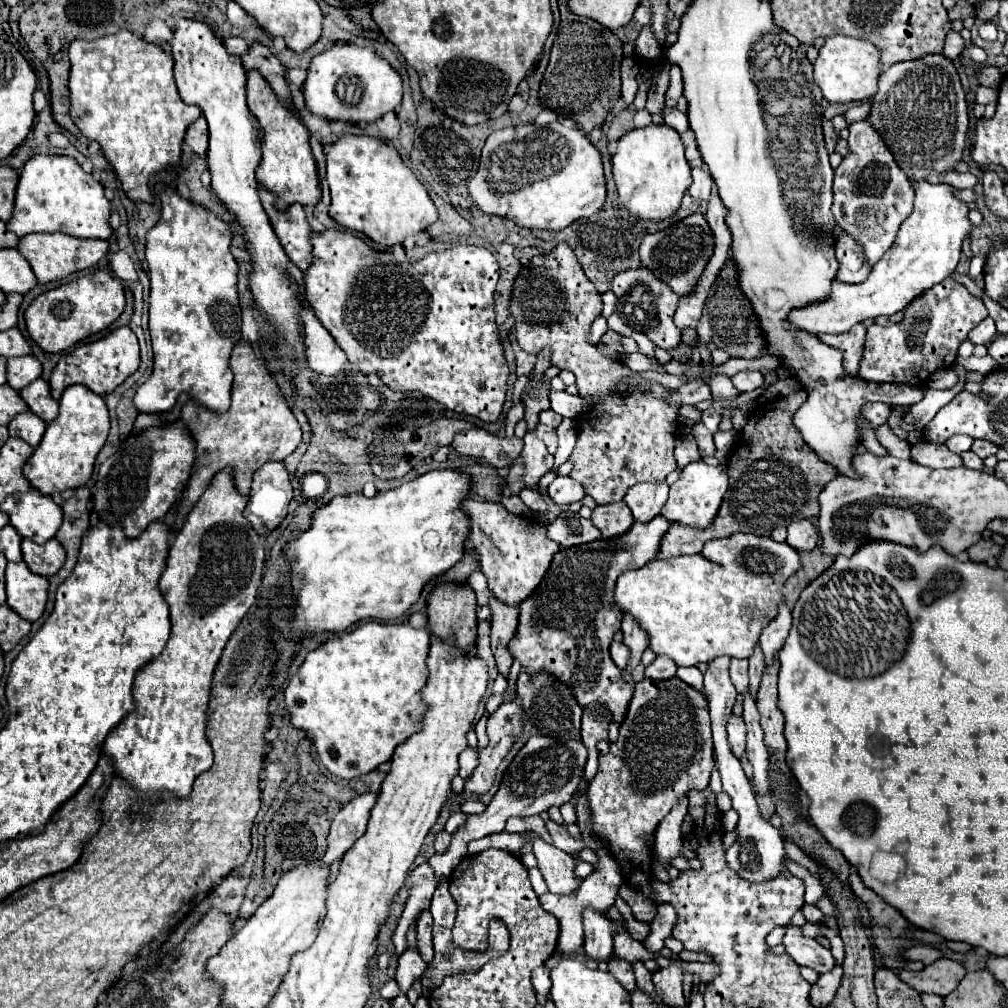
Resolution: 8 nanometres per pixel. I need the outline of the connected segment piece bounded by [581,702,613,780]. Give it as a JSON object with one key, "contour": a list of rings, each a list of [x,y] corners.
{"contour":[[[593,702],[593,704],[587,704],[583,708],[581,738],[583,738],[583,744],[587,746],[587,752],[589,752],[589,758],[587,758],[585,765],[585,778],[587,780],[593,780],[593,776],[597,772],[599,758],[596,749],[597,742],[607,740],[607,730],[609,730],[611,720],[613,720],[613,716],[611,716],[609,708],[601,702]]]}

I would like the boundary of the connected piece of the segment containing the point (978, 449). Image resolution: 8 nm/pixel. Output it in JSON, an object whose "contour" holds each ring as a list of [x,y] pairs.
{"contour":[[[975,440],[973,446],[971,446],[971,450],[973,450],[979,458],[987,458],[987,456],[991,456],[991,454],[997,454],[999,446],[993,444],[993,442],[989,442],[989,440]]]}

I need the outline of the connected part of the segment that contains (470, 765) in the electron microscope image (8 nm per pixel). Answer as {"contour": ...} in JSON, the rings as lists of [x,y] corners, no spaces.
{"contour":[[[467,748],[467,750],[459,756],[459,766],[461,766],[459,776],[461,776],[463,780],[467,780],[467,778],[471,776],[471,772],[477,768],[477,750]]]}

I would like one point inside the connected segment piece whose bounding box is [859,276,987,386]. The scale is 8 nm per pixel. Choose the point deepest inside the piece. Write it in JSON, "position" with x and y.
{"position":[927,339]}

